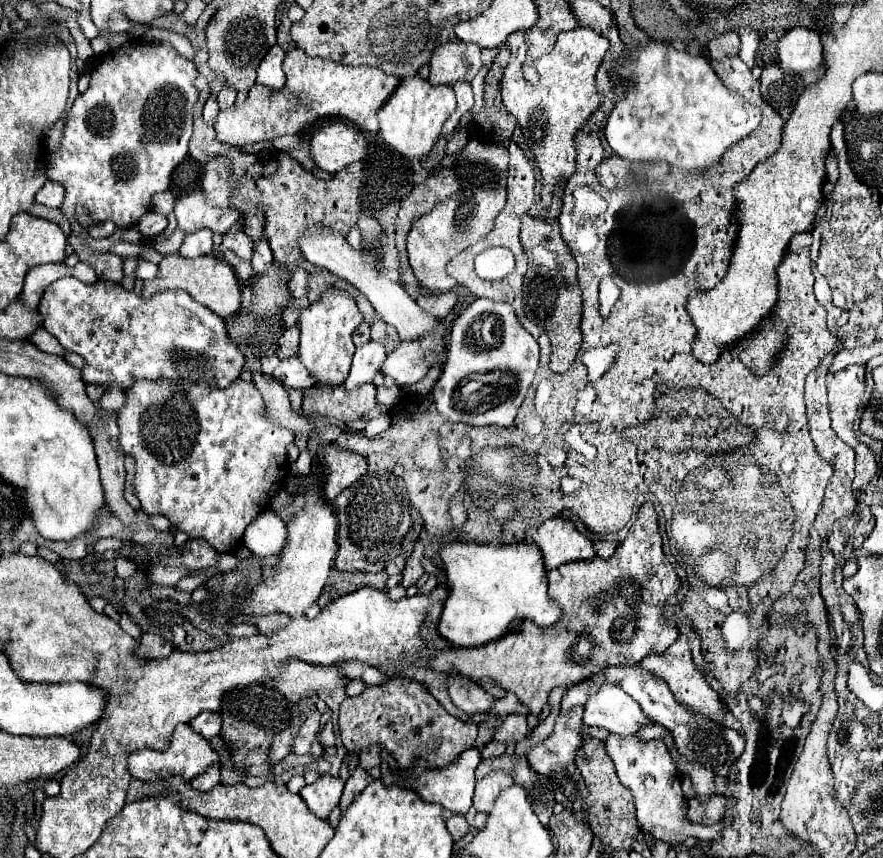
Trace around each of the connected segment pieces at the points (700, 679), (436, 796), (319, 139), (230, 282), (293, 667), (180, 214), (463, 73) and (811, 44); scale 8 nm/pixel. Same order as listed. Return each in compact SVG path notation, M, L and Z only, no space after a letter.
M679 636L663 654L653 654L653 656L647 656L645 660L641 660L641 668L645 668L647 672L651 672L653 676L665 680L665 684L671 688L673 696L683 706L687 706L693 712L701 712L701 714L705 714L711 720L715 720L715 722L721 724L721 718L725 714L725 708L723 708L717 692L705 682L703 672L697 670L697 666L693 664L691 650L689 650L689 640L685 636Z
M467 748L465 752L461 752L461 756L455 758L455 762L451 762L451 764L445 766L445 768L429 768L429 766L425 764L425 760L419 760L419 762L413 764L409 770L391 770L391 774L398 776L400 784L397 786L418 791L425 802L441 804L443 808L451 810L453 814L467 814L467 810L469 810L471 804L473 804L473 802L471 802L471 800L473 800L473 788L475 788L475 776L473 776L473 772L475 772L479 760L481 760L479 750L477 750L477 748Z
M338 119L321 128L311 140L311 158L325 172L339 172L367 152L365 136L352 124Z
M179 254L163 256L163 260L159 264L159 272L153 280L153 286L157 290L175 290L175 288L185 290L197 302L201 302L203 306L207 306L211 312L215 312L221 318L227 318L241 308L239 280L237 280L233 268L225 260L219 260L215 256L199 256L195 260L183 258Z
M289 660L281 666L281 676L275 678L275 688L291 702L299 702L301 698L309 698L313 692L331 694L335 688L347 686L349 682L351 678L347 678L337 666L317 668L303 660Z
M201 190L179 198L175 202L175 216L177 226L187 234L201 228L225 234L239 220L239 212L223 212L221 208L211 206Z
M447 42L441 44L429 62L429 82L433 86L439 84L455 84L455 82L471 82L481 62L481 48L473 42Z
M809 28L789 30L777 44L779 66L783 72L801 74L823 66L823 44L817 32Z

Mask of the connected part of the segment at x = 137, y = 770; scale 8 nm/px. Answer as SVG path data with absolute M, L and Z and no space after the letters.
M177 724L173 732L171 746L165 752L157 750L139 750L133 756L129 756L129 772L133 778L139 778L143 782L153 782L153 780L165 780L169 776L181 776L183 780L193 780L197 774L205 772L207 766L219 760L217 750L205 740L199 732L193 732L189 724Z

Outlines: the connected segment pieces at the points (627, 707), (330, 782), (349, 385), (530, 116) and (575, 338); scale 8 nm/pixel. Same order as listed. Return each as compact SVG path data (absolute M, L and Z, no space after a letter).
M605 684L585 704L583 722L587 726L599 726L611 734L623 738L635 736L641 726L653 724L641 710L641 706L623 692L619 684Z
M319 776L317 782L307 784L299 794L303 794L303 800L307 802L309 810L325 820L325 818L329 818L331 810L339 804L341 792L343 792L341 778Z
M357 348L355 356L353 356L353 366L351 366L351 372L347 376L347 380L343 382L345 390L353 390L361 384L367 384L367 382L373 382L373 378L381 372L381 364L385 360L385 354L387 352L377 352L377 350L367 350L365 348Z
M583 26L561 32L549 56L543 56L537 62L537 70L541 76L539 82L531 84L523 78L521 72L521 64L525 60L525 44L517 42L525 40L519 34L521 32L515 32L507 40L507 46L511 48L511 60L505 68L505 108L521 123L525 142L531 154L535 154L537 166L543 174L541 202L543 206L549 206L553 200L553 190L559 184L557 180L565 180L575 172L575 132L603 102L603 94L599 94L595 84L595 74L605 52L609 50L609 40L601 32Z
M523 216L521 220L521 244L529 258L529 268L523 284L525 312L539 324L551 340L551 360L549 368L553 372L567 372L573 364L577 350L581 346L581 290L577 282L577 264L571 256L569 246L563 242L557 218L547 220L541 216Z

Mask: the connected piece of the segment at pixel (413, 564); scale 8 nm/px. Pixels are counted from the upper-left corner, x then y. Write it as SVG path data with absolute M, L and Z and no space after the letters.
M417 540L415 550L413 550L413 554L409 556L407 566L405 566L405 570L403 570L403 580L401 580L401 584L403 584L405 588L413 586L413 584L415 584L415 582L421 578L421 574L425 572L425 570L423 570L423 566L421 566L423 552L425 552L425 546L421 544L421 540Z

